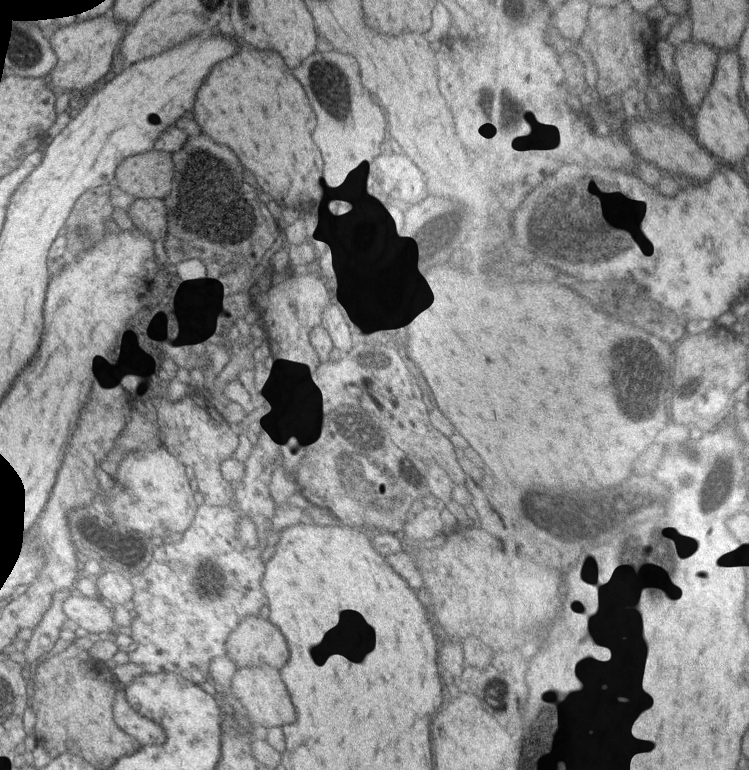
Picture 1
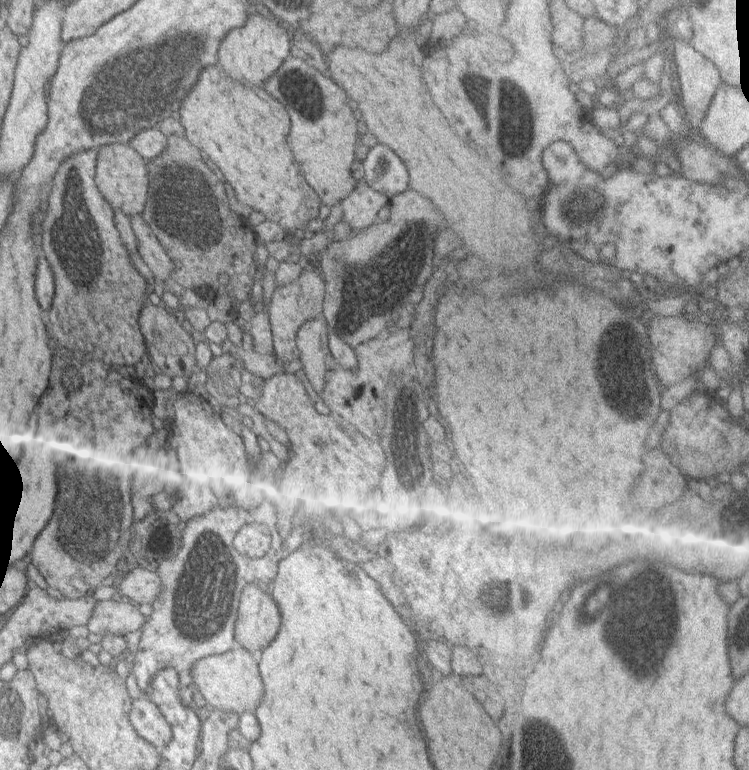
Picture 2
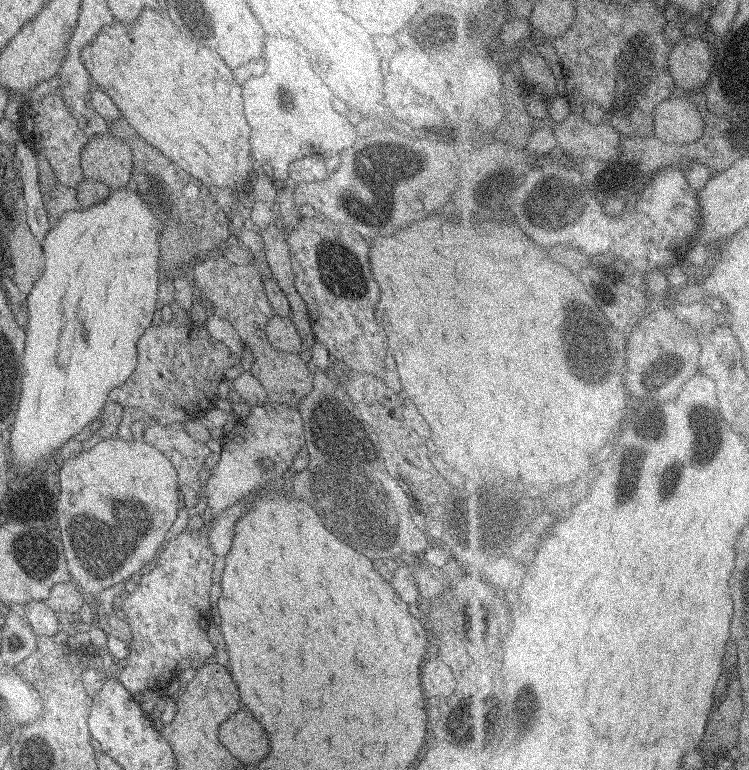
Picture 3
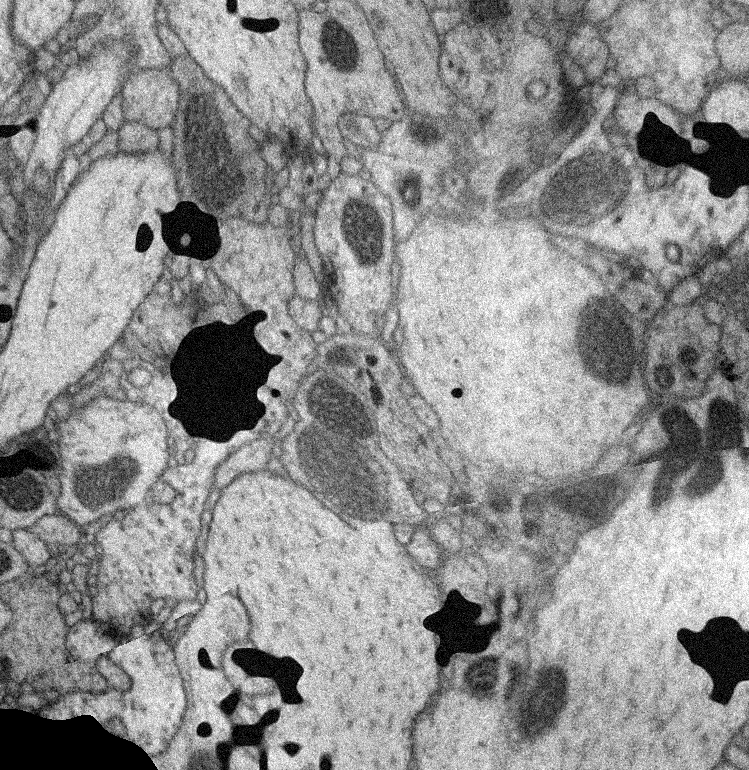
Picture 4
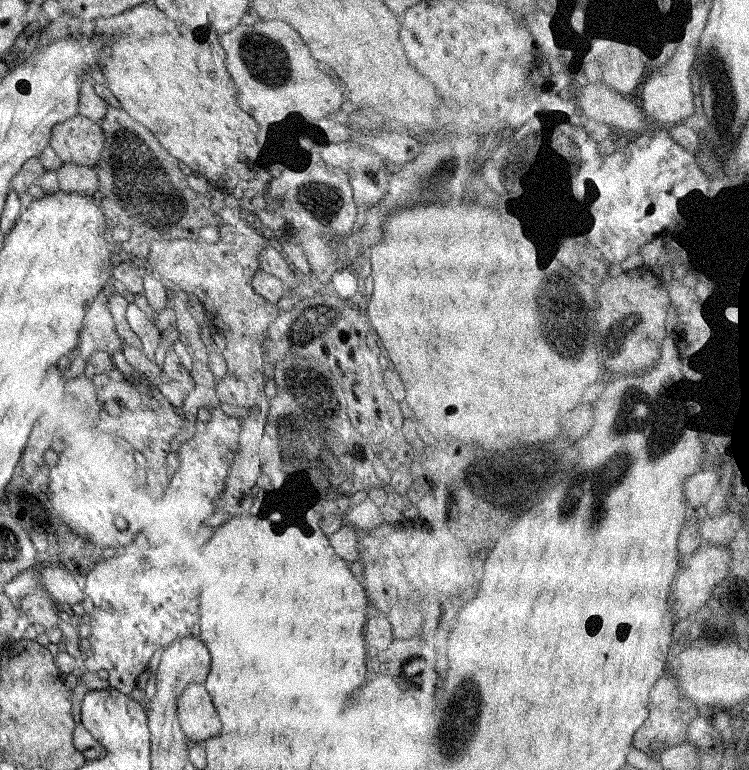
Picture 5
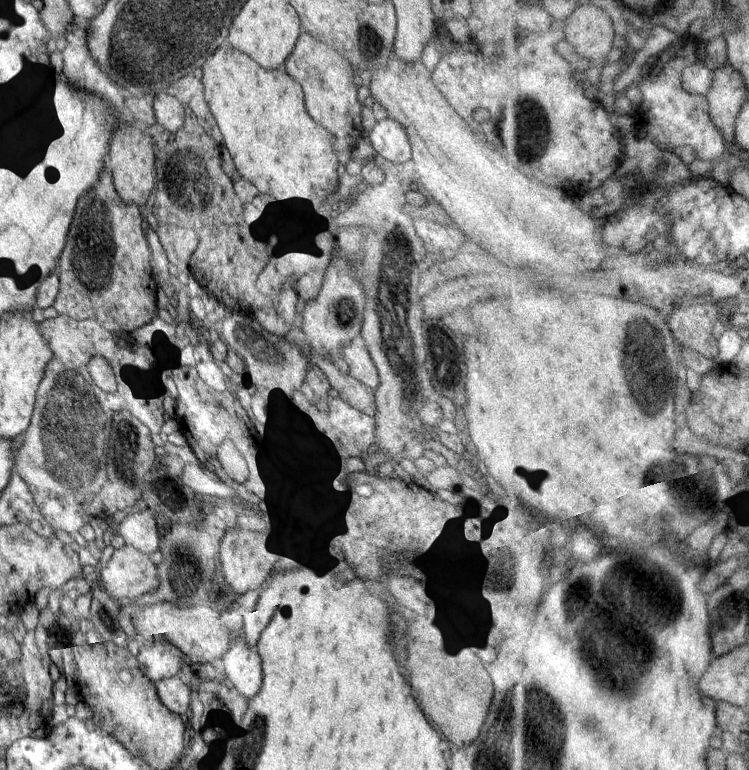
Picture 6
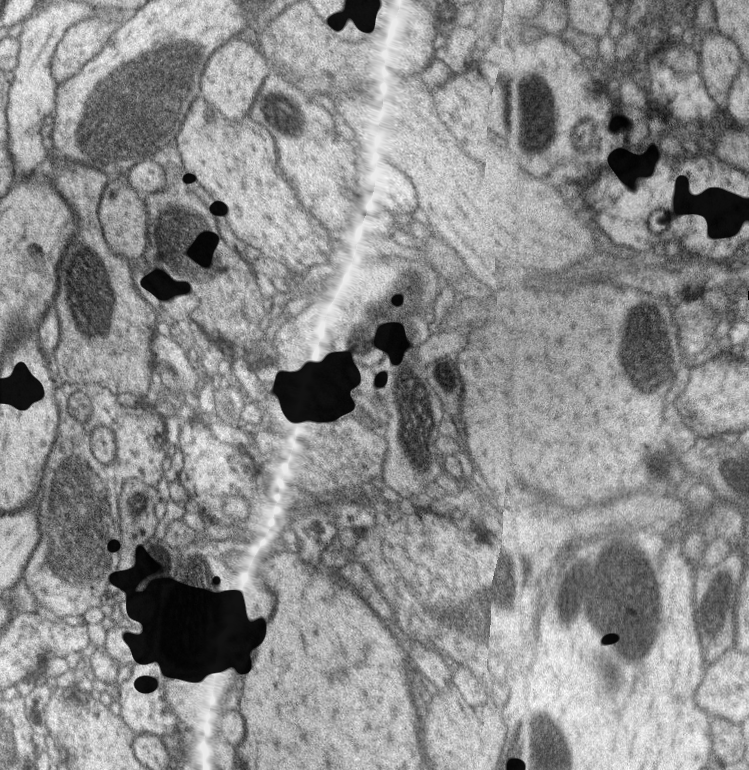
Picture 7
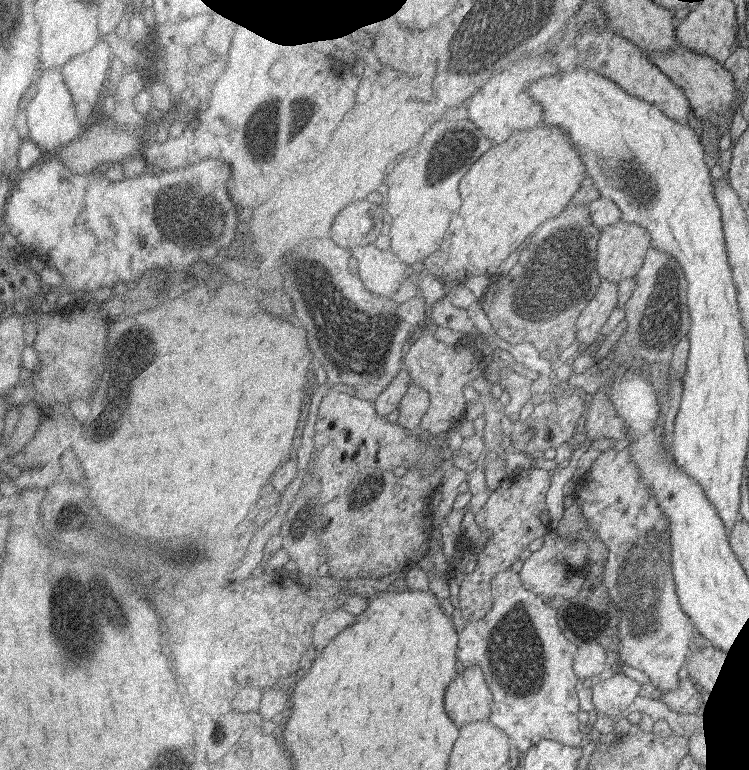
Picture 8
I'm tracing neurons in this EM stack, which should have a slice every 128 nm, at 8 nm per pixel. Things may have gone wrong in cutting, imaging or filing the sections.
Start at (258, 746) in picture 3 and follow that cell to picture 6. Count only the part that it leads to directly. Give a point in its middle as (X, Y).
(203, 632)

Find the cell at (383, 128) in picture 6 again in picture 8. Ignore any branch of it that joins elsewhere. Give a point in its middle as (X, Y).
(356, 226)

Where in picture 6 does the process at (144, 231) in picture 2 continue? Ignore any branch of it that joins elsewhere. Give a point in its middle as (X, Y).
(179, 244)

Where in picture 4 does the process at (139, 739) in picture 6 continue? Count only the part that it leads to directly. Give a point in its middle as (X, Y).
(29, 660)

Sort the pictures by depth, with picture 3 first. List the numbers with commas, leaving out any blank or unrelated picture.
3, 4, 5, 1, 8, 2, 7, 6

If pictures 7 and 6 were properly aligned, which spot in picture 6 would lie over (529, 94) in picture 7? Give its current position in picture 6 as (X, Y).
(523, 102)

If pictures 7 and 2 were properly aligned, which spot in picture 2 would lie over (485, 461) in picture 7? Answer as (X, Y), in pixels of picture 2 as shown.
(468, 462)

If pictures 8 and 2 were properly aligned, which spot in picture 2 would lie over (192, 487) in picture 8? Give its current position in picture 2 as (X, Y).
(528, 450)

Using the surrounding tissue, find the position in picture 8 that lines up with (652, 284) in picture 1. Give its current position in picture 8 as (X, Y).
(135, 264)

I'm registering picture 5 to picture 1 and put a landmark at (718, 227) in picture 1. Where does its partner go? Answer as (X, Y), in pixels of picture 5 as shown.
(645, 176)

